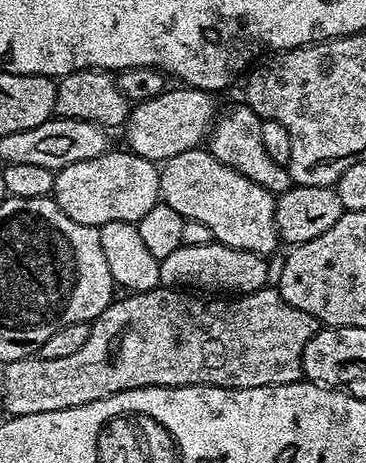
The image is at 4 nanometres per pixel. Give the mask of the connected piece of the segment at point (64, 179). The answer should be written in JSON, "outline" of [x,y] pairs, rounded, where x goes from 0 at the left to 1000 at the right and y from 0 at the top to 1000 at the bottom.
{"outline":[[[298,322],[246,348],[213,348],[153,371],[148,428],[186,469],[238,490],[270,495],[301,477],[374,484],[440,436],[437,361],[347,322]]]}

